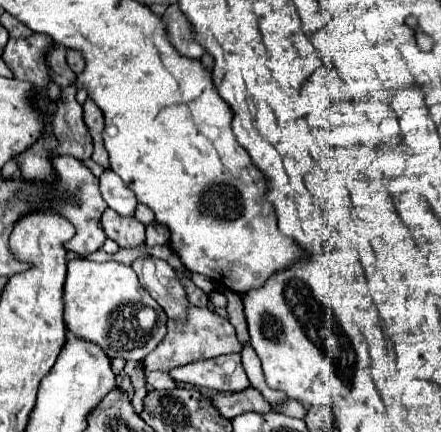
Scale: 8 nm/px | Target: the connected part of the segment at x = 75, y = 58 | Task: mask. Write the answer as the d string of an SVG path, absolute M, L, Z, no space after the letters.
M69 50L69 52L67 52L67 64L69 64L71 70L75 70L77 74L81 74L83 68L85 68L85 64L83 64L83 56L81 56L79 50Z

